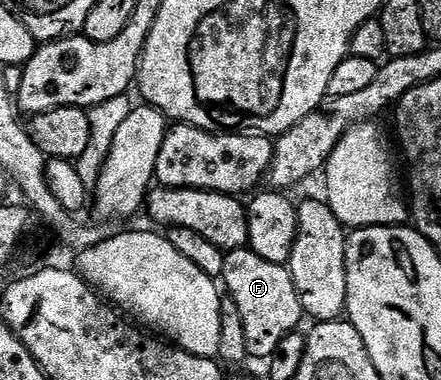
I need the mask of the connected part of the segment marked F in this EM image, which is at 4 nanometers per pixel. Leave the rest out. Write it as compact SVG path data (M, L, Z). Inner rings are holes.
M240 247L225 256L221 274L224 290L239 308L239 317L243 317L243 333L247 333L247 349L255 360L268 361L279 347L279 341L302 325L303 312L295 281L288 266L284 263L263 261L259 253Z

